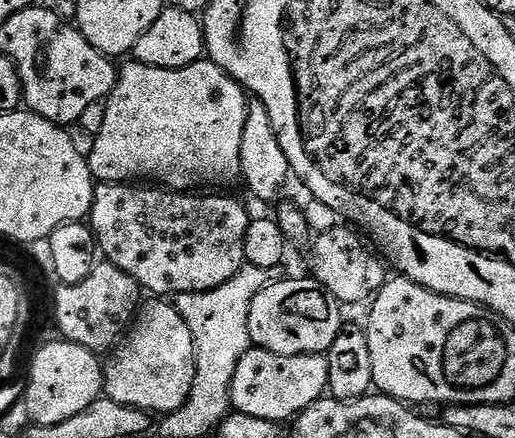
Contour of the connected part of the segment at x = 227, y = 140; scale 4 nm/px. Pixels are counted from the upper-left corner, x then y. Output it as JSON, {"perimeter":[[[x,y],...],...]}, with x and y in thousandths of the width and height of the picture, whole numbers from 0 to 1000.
{"perimeter":[[[406,132],[375,142],[357,155],[307,155],[282,151],[268,142],[237,148],[231,155],[231,176],[219,196],[214,219],[200,237],[204,279],[198,281],[196,301],[181,311],[175,322],[177,347],[167,349],[169,377],[177,384],[177,400],[186,413],[202,420],[245,420],[249,416],[307,416],[315,427],[342,438],[367,438],[373,434],[425,434],[431,420],[449,420],[462,413],[472,400],[468,388],[468,306],[476,306],[476,274],[480,269],[482,212],[456,185],[429,151],[421,151]]]}

